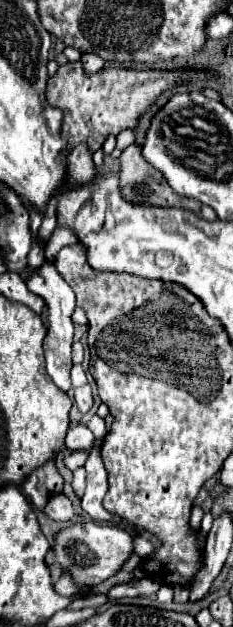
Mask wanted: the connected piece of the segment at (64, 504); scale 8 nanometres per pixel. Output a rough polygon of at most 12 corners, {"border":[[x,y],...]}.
{"border":[[53,495],[45,513],[53,521],[69,523],[73,505],[65,495]]}

